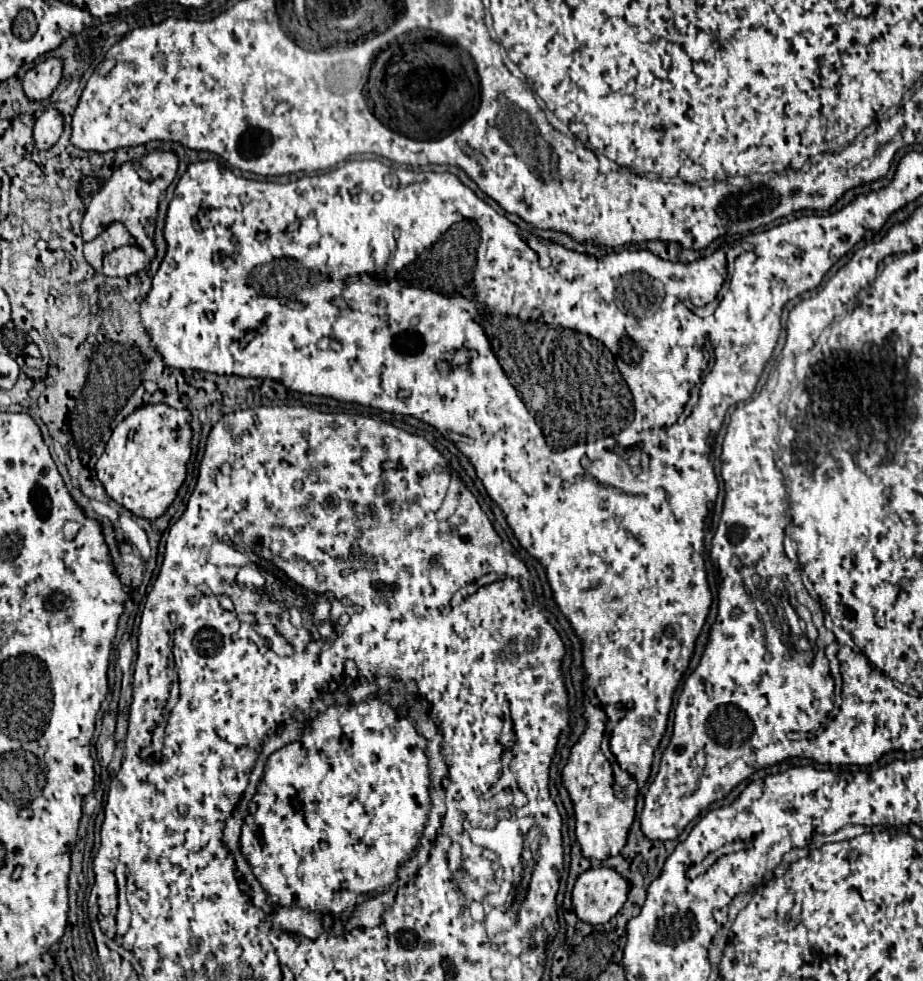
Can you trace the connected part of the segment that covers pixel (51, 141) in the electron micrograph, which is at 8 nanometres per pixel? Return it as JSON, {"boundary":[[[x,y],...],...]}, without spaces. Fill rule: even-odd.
{"boundary":[[[46,110],[34,124],[34,144],[38,150],[52,148],[62,134],[62,114],[58,110]]]}

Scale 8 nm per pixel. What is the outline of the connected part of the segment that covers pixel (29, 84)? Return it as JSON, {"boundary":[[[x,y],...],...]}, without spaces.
{"boundary":[[[48,58],[38,66],[34,66],[32,70],[28,70],[26,76],[22,78],[24,94],[28,96],[28,100],[36,100],[36,102],[46,100],[58,86],[60,78],[62,78],[62,60]]]}

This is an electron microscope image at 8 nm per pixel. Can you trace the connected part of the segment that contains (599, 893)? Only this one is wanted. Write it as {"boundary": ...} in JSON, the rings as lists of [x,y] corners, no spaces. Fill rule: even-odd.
{"boundary":[[[590,868],[578,876],[572,890],[576,916],[592,926],[606,924],[626,902],[630,884],[612,868]]]}

